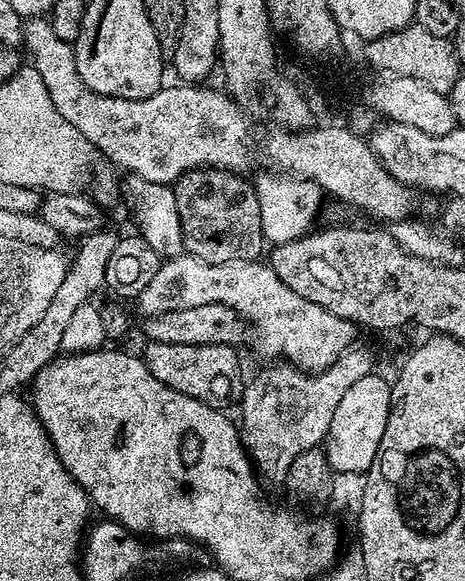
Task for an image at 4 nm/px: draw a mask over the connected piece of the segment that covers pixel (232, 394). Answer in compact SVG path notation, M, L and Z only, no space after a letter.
M148 341L142 356L150 375L207 405L228 407L244 395L246 376L240 370L240 357L231 345L191 345Z

